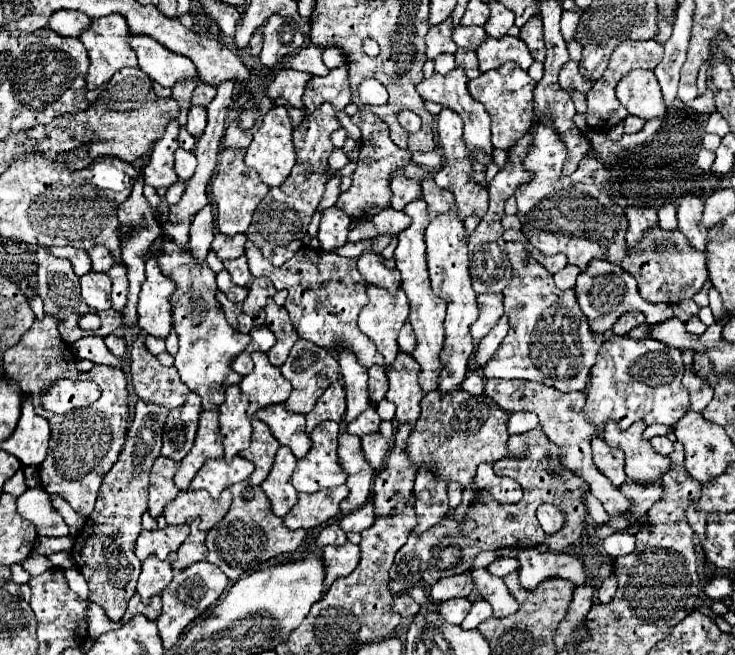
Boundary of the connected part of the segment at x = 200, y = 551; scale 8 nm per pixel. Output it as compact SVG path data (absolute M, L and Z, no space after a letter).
M196 519L190 524L190 536L182 542L182 546L176 550L178 558L172 562L174 570L184 570L186 566L206 560L208 550L206 550L206 532L199 529L200 519Z

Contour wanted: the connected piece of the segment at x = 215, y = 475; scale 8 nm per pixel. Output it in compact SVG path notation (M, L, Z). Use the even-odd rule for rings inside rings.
M236 456L230 464L224 460L208 460L200 472L192 480L194 490L208 490L214 500L220 498L220 492L224 488L230 488L236 482L246 480L254 472L254 464Z

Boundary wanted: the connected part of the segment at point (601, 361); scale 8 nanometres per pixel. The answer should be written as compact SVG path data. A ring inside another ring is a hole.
M612 336L606 340L598 352L596 364L590 370L590 382L588 382L588 400L584 406L584 416L596 424L604 426L606 422L616 422L620 430L630 428L634 422L644 422L646 426L650 424L666 424L674 426L678 418L682 418L688 412L688 392L682 386L682 356L676 348L666 348L664 344L658 344L658 340L644 338L644 340L634 340L626 336Z

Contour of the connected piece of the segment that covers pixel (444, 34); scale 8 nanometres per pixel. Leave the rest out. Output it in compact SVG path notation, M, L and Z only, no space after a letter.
M446 18L442 24L428 30L428 34L426 34L426 46L428 46L426 56L428 56L428 60L434 60L438 54L444 54L444 52L454 54L458 50L458 46L452 40L452 28L454 28L452 20Z

